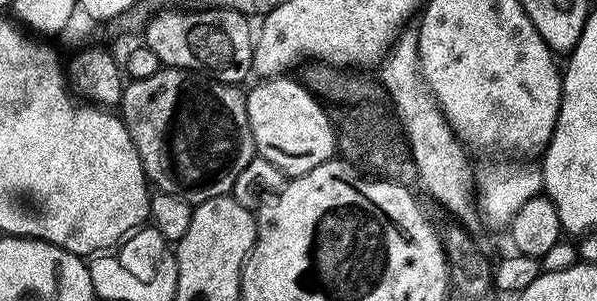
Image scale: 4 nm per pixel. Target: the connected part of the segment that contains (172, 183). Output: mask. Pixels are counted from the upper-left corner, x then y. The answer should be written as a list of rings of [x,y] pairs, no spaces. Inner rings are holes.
[[[169,66],[145,76],[145,80],[128,81],[123,88],[121,117],[141,156],[148,183],[158,193],[171,194],[188,204],[230,194],[237,176],[257,157],[244,91],[238,85],[217,82],[199,72]]]

